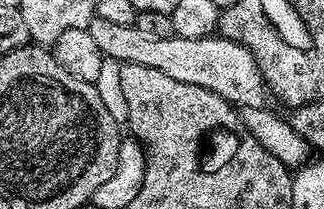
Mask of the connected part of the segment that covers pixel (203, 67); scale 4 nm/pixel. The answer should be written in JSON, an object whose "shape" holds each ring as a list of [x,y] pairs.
{"shape":[[[95,16],[88,27],[89,34],[100,48],[103,58],[121,61],[123,65],[156,67],[180,83],[192,83],[220,95],[235,107],[242,109],[267,108],[268,90],[266,80],[260,75],[260,67],[252,55],[238,41],[229,41],[226,37],[215,35],[204,39],[180,39],[173,36],[168,39],[148,39],[140,35],[133,25],[108,23],[106,19]]]}

